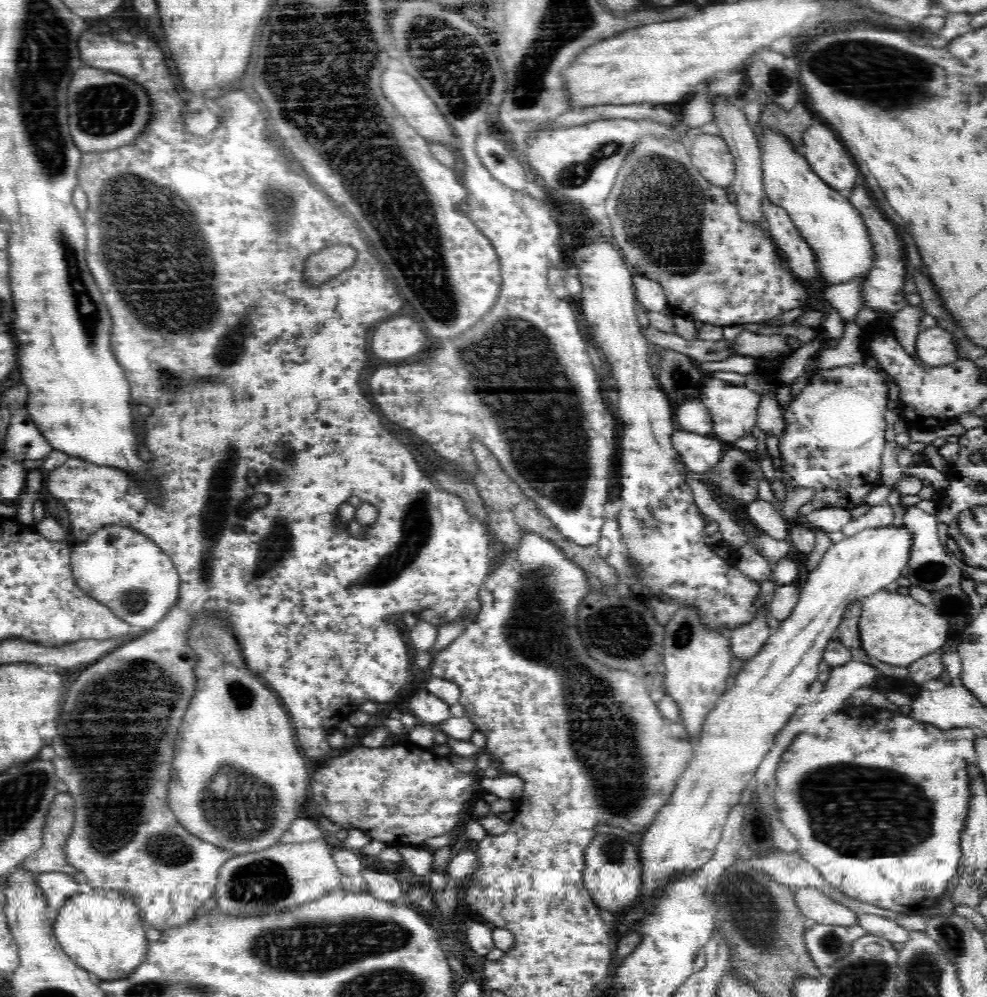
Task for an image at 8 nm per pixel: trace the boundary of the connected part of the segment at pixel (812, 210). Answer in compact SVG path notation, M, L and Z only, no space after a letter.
M775 128L762 130L757 140L762 149L764 192L773 205L788 211L803 238L812 246L818 255L820 274L828 286L865 279L872 270L872 241L860 211L850 203L847 193L828 186L811 169L807 158L798 153L794 143Z

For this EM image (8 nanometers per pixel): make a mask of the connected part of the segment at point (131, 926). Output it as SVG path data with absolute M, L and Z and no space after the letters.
M93 889L91 892L72 896L55 913L53 931L63 951L77 965L102 981L118 981L130 976L144 960L148 950L147 929L139 920L139 912L137 912L135 904L129 898L125 898L121 892L115 892L115 890Z

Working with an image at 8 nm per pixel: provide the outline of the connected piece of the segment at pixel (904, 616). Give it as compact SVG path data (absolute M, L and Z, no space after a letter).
M885 588L861 600L862 613L858 632L860 633L861 648L868 656L873 656L882 662L897 666L910 666L912 662L920 660L943 648L950 628L948 620L937 614L932 605L924 605L916 601L911 595L898 594L894 589Z

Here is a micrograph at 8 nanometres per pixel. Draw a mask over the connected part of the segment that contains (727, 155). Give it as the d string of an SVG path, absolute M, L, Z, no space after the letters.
M702 134L696 137L689 154L696 170L708 182L730 188L736 172L734 155L720 135Z

